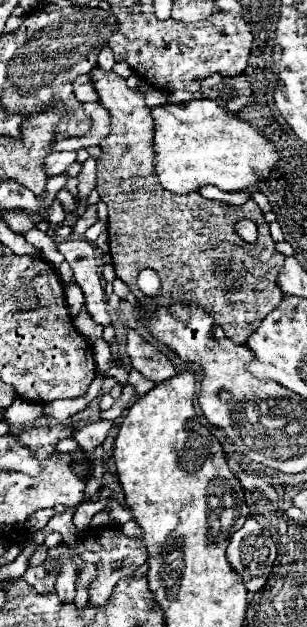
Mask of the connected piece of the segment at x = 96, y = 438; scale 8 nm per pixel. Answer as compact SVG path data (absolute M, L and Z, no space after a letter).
M101 420L101 422L87 424L87 426L79 428L79 430L77 430L77 436L73 436L73 440L75 440L75 442L89 454L91 462L95 460L93 450L107 438L107 432L109 432L111 426L113 426L113 422L109 422L109 420Z

